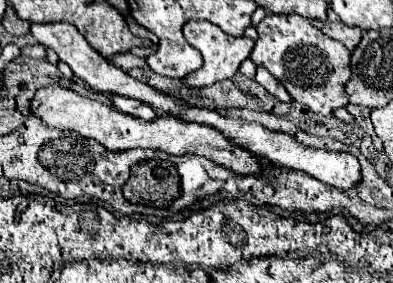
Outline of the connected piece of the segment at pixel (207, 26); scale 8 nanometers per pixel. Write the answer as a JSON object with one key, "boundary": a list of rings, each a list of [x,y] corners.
{"boundary":[[[189,21],[189,23],[185,23],[183,35],[203,55],[203,67],[181,79],[183,83],[187,83],[187,87],[207,87],[207,85],[213,85],[217,81],[231,79],[237,73],[241,61],[245,61],[249,57],[251,49],[253,49],[253,39],[249,39],[245,35],[241,35],[241,37],[227,35],[225,31],[221,31],[219,27],[215,27],[209,21]]]}

